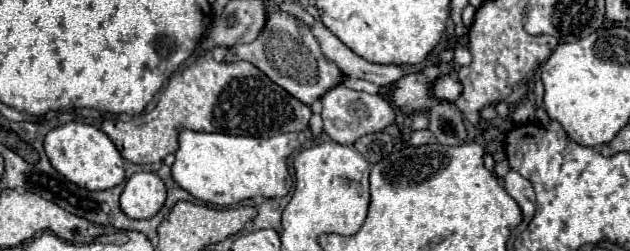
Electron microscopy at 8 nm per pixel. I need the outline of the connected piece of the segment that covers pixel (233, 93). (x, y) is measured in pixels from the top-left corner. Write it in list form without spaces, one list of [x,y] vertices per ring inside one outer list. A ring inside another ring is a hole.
[[[210,52],[198,54],[198,60],[182,70],[180,74],[174,74],[168,82],[168,88],[164,94],[160,94],[158,104],[154,110],[144,112],[140,116],[134,116],[132,120],[104,120],[102,130],[108,134],[108,138],[114,142],[122,158],[136,162],[136,164],[154,164],[162,162],[164,156],[174,154],[178,150],[178,132],[182,128],[196,130],[196,132],[222,132],[222,134],[240,134],[240,136],[258,136],[258,138],[270,138],[284,132],[298,132],[308,128],[312,112],[306,104],[290,96],[286,90],[282,90],[278,84],[274,84],[266,74],[262,74],[254,64],[250,62],[216,62]]]

